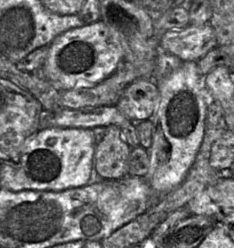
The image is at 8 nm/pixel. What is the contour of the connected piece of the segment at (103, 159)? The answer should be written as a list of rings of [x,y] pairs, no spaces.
[[[118,126],[106,127],[106,134],[95,147],[94,171],[99,180],[120,180],[128,175],[131,148]]]

